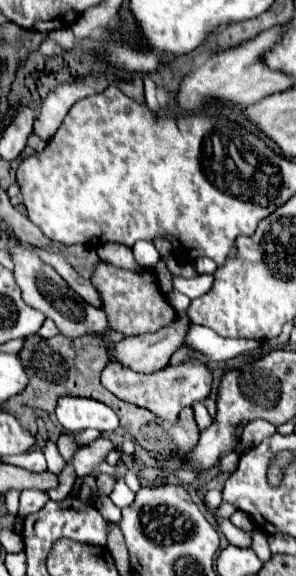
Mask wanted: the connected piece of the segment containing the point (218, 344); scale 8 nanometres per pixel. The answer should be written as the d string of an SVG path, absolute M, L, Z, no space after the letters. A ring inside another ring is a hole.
M189 324L189 330L185 334L183 344L193 348L195 352L201 352L209 360L219 362L219 360L235 358L235 356L239 356L243 352L251 352L261 342L257 342L257 340L227 340L227 338L221 338L219 334L215 334L213 330L205 328L205 326Z

